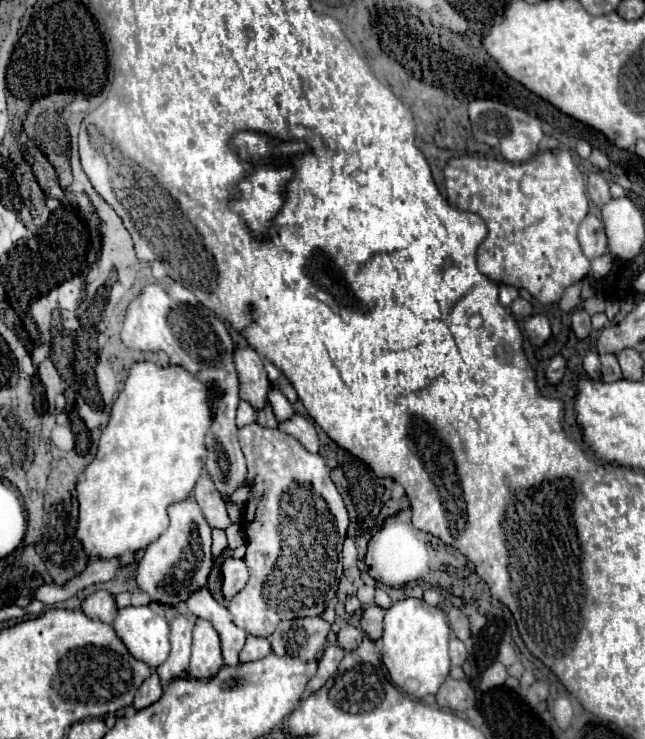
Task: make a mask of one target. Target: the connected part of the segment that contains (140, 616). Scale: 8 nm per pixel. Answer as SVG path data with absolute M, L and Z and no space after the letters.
M127 606L117 612L117 620L113 622L113 628L117 636L123 640L123 644L137 656L137 660L145 660L153 670L167 660L171 652L169 644L169 624L165 620L165 614L157 606Z

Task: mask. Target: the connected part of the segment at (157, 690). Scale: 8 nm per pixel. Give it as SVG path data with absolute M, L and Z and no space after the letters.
M153 672L153 674L141 684L141 688L137 690L137 696L135 696L135 700L133 700L133 706L135 706L137 710L141 710L141 708L145 708L145 706L157 702L159 698L161 698L161 680L159 680L157 672Z

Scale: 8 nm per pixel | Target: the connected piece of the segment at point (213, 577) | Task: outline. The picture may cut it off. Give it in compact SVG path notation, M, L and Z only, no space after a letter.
M223 556L215 558L213 570L211 570L209 580L207 580L207 588L209 588L209 592L213 594L213 598L215 598L219 604L223 602L223 594L221 594L221 564L223 564Z

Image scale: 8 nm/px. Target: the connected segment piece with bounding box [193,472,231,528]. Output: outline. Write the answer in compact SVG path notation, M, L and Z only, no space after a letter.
M203 472L201 478L197 480L193 496L201 504L211 528L227 528L231 524L227 510L225 510L225 502L221 500L221 492L215 488L215 484L207 472Z

